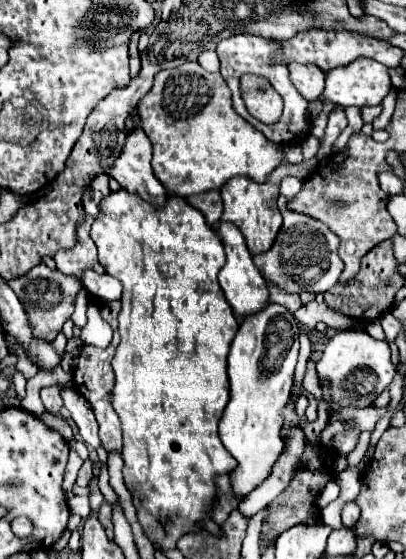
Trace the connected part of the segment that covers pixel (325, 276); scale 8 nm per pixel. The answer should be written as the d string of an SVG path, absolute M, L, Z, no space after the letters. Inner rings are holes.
M282 197L280 213L284 223L278 231L278 237L274 239L274 245L266 253L254 255L254 265L260 269L262 277L274 281L278 287L290 293L300 293L302 289L324 293L334 287L344 269L344 263L338 257L338 235L322 225L322 221L314 221L314 217L306 217L304 213L290 213Z

